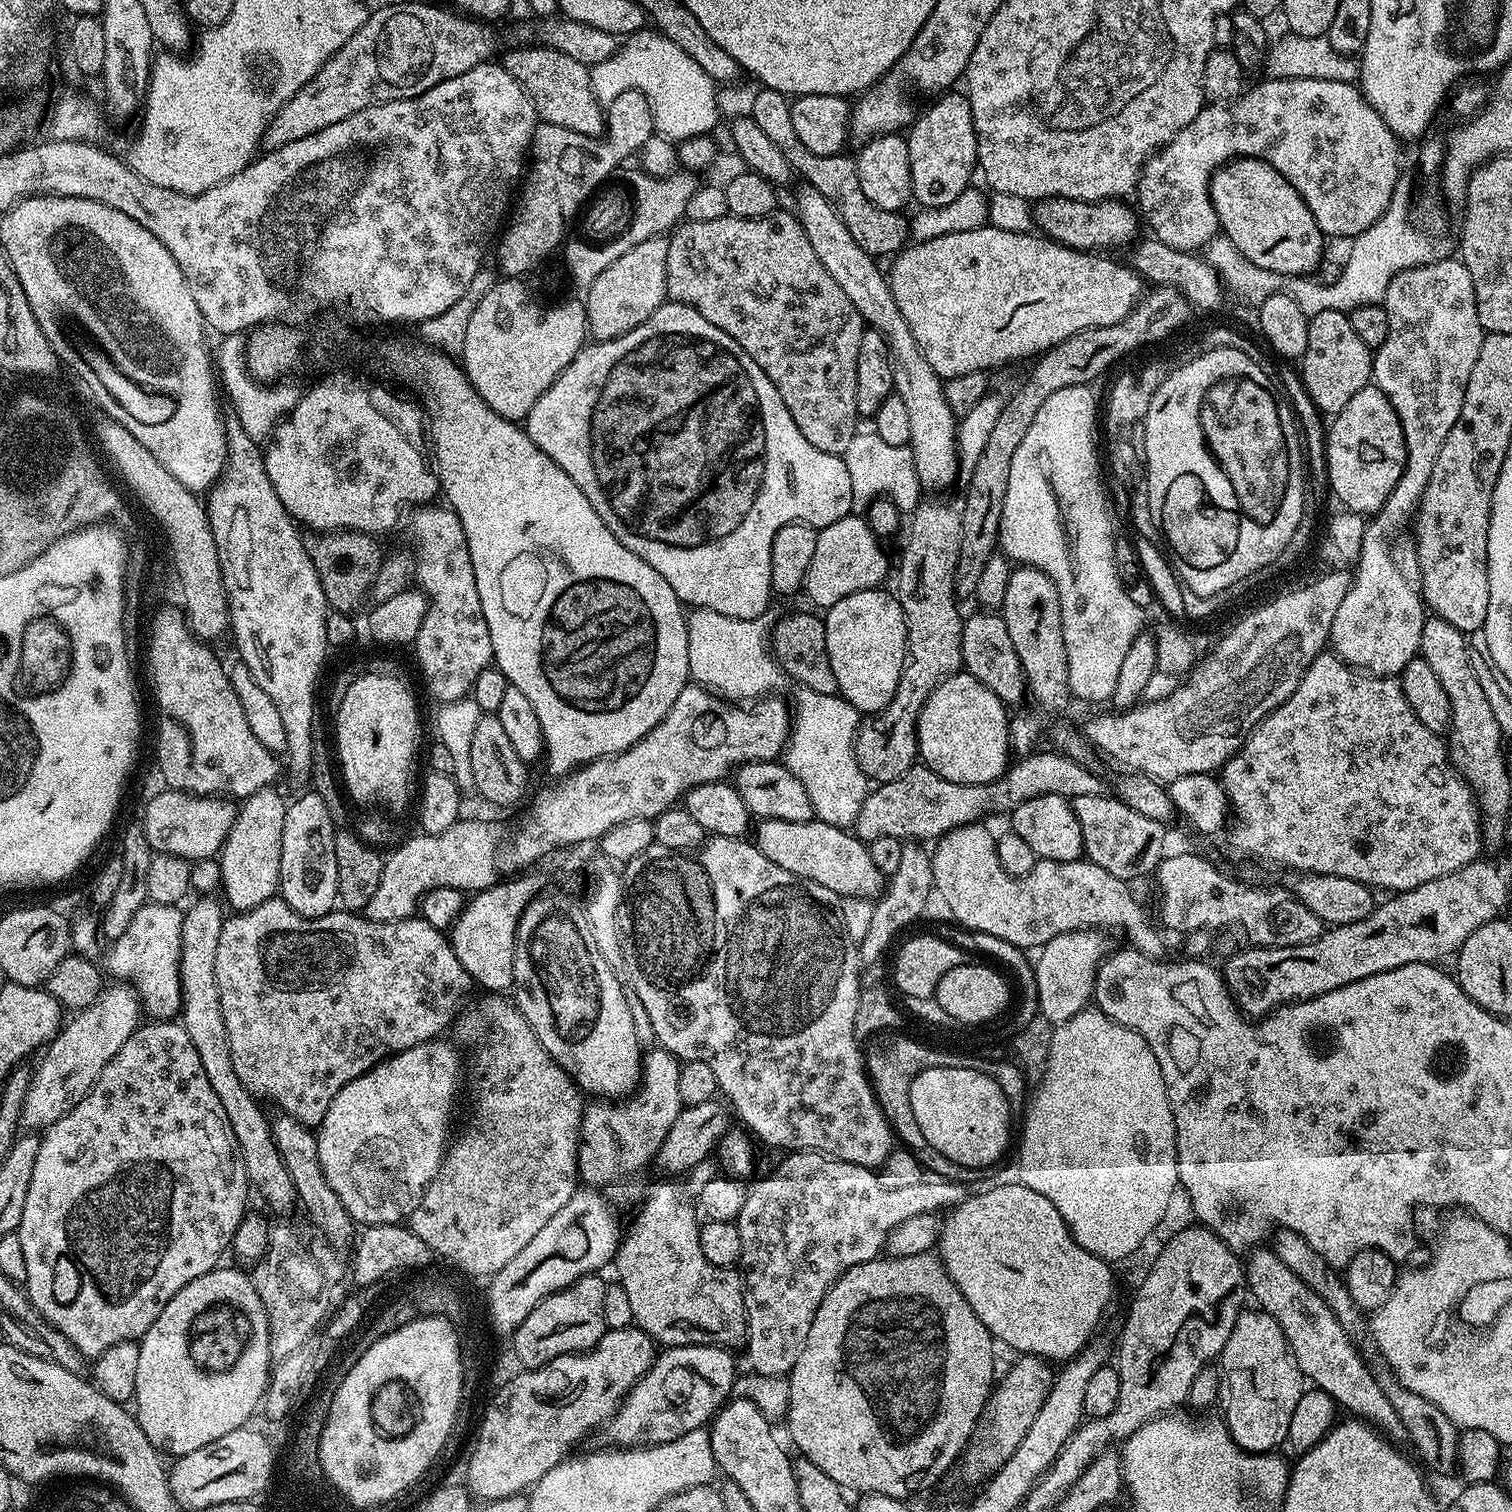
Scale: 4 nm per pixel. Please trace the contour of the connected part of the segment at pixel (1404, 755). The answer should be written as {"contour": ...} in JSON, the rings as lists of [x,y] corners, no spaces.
{"contour":[[[1332,650],[1321,651],[1320,655],[1314,658],[1314,662],[1310,662],[1294,694],[1290,694],[1290,698],[1286,698],[1282,706],[1273,710],[1244,737],[1244,744],[1225,762],[1218,779],[1224,787],[1224,793],[1228,795],[1230,812],[1234,817],[1226,832],[1228,844],[1232,847],[1233,854],[1241,856],[1244,860],[1261,860],[1264,864],[1293,868],[1291,871],[1296,874],[1313,872],[1354,878],[1373,890],[1385,888],[1385,893],[1395,894],[1414,890],[1434,878],[1442,878],[1442,874],[1450,874],[1462,866],[1471,864],[1481,855],[1480,805],[1476,802],[1472,787],[1460,777],[1460,773],[1452,764],[1445,741],[1437,733],[1426,730],[1422,722],[1418,722],[1418,714],[1410,710],[1410,702],[1406,702],[1406,694],[1402,694],[1399,679],[1374,676],[1367,671],[1357,670],[1344,663]]]}

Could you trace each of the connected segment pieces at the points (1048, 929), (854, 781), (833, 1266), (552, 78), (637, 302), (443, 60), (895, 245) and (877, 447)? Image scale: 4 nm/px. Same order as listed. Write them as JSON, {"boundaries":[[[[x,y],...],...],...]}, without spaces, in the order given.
{"boundaries":[[[[983,823],[963,824],[954,828],[935,841],[932,857],[932,882],[937,897],[944,899],[948,912],[955,923],[961,928],[971,928],[974,932],[990,934],[992,937],[1002,938],[1016,948],[1041,948],[1048,941],[1062,933],[1074,932],[1079,928],[1095,928],[1097,930],[1118,930],[1124,928],[1131,947],[1136,948],[1144,956],[1163,959],[1164,942],[1159,932],[1153,928],[1136,900],[1131,885],[1120,878],[1107,873],[1096,863],[1078,859],[1074,862],[1054,862],[1053,860],[1037,861],[1030,874],[1011,876],[1002,870],[1002,862],[998,862],[996,836]]],[[[806,687],[798,692],[783,763],[806,786],[815,819],[847,829],[855,825],[858,810],[870,791],[870,781],[856,761],[856,732],[862,714],[839,695],[818,694]]],[[[789,1151],[785,1156],[788,1157],[769,1176],[762,1177],[756,1185],[753,1183],[749,1187],[746,1206],[742,1206],[742,1214],[738,1214],[738,1218],[735,1220],[738,1234],[742,1234],[742,1254],[739,1267],[742,1269],[742,1279],[746,1289],[744,1294],[746,1326],[748,1327],[746,1353],[748,1352],[748,1360],[752,1363],[750,1368],[753,1373],[777,1378],[787,1377],[792,1371],[794,1362],[798,1362],[798,1354],[802,1354],[802,1346],[806,1346],[806,1334],[810,1334],[814,1314],[818,1314],[818,1306],[822,1306],[822,1298],[826,1298],[830,1286],[834,1286],[834,1282],[838,1282],[838,1278],[843,1272],[862,1262],[877,1259],[885,1251],[888,1235],[898,1226],[902,1226],[902,1222],[906,1222],[906,1218],[914,1218],[916,1214],[926,1214],[927,1212],[940,1214],[945,1210],[955,1208],[957,1204],[966,1199],[965,1185],[955,1184],[952,1180],[936,1178],[931,1181],[933,1184],[922,1182],[918,1186],[905,1186],[902,1190],[886,1190],[886,1186],[882,1186],[879,1175],[873,1169],[863,1168],[854,1162],[835,1160],[833,1156],[826,1156],[822,1152]]],[[[539,42],[516,47],[520,48],[506,53],[502,63],[514,82],[526,90],[530,102],[536,108],[537,117],[543,123],[566,126],[566,130],[574,130],[578,134],[603,137],[606,132],[606,112],[591,89],[589,65],[574,62],[570,54],[562,54]]],[[[664,236],[646,238],[646,242],[638,242],[634,250],[626,250],[622,258],[612,265],[606,266],[598,278],[586,290],[588,297],[583,297],[584,313],[588,319],[587,335],[593,341],[613,340],[634,326],[642,326],[658,306],[665,303],[666,290],[666,250],[668,242]]],[[[388,4],[377,12],[373,11],[356,33],[326,61],[322,70],[318,70],[318,74],[314,74],[314,78],[310,78],[310,82],[306,82],[302,90],[298,90],[298,94],[294,94],[294,98],[290,98],[290,102],[283,104],[274,114],[271,122],[264,127],[263,151],[273,152],[282,146],[290,146],[290,142],[298,142],[298,138],[306,138],[306,134],[318,134],[318,130],[326,130],[326,126],[334,126],[334,122],[342,122],[342,118],[350,118],[350,114],[358,114],[358,110],[366,110],[370,106],[378,106],[391,100],[414,100],[426,90],[438,86],[438,82],[446,82],[446,78],[458,78],[458,74],[466,74],[466,70],[474,70],[474,66],[489,63],[496,52],[496,36],[487,28],[489,25],[459,11],[445,8],[439,8],[436,4]]],[[[761,87],[754,101],[754,110],[751,115],[762,126],[763,132],[768,135],[786,154],[786,158],[792,163],[793,169],[805,176],[807,187],[818,190],[838,210],[842,222],[846,222],[846,230],[850,230],[850,235],[862,250],[875,253],[876,248],[881,248],[889,254],[905,247],[910,236],[910,220],[904,217],[903,211],[891,212],[882,210],[862,194],[862,186],[858,183],[858,170],[855,159],[851,155],[837,154],[835,156],[819,156],[808,149],[805,144],[801,144],[796,133],[796,121],[792,115],[789,97],[783,92],[773,88]]],[[[864,430],[857,431],[854,442],[846,446],[842,457],[842,467],[848,475],[848,485],[852,491],[852,507],[856,510],[864,510],[871,500],[876,500],[879,496],[888,496],[887,498],[896,507],[901,514],[911,514],[915,512],[916,507],[920,505],[922,499],[922,489],[920,479],[914,470],[914,454],[909,446],[889,446],[883,438],[878,438],[875,431]]]]}

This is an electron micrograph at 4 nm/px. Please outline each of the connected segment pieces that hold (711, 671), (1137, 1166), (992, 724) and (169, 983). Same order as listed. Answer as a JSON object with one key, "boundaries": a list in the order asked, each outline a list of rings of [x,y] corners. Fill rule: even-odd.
{"boundaries":[[[[692,608],[686,616],[688,622],[688,649],[690,650],[689,677],[700,687],[715,692],[717,696],[729,702],[752,702],[757,698],[767,697],[775,688],[786,683],[786,675],[780,668],[779,661],[773,656],[770,647],[770,624],[767,619],[743,620],[718,614],[714,610]]],[[[1095,1006],[1083,1008],[1078,1014],[1074,1014],[1074,1018],[1070,1018],[1065,1024],[1057,1024],[1054,1028],[1052,1038],[1052,1045],[1050,1046],[1048,1062],[1044,1068],[1042,1075],[1039,1077],[1040,1089],[1036,1092],[1036,1097],[1030,1100],[1027,1105],[1026,1113],[1028,1117],[1024,1120],[1024,1137],[1020,1140],[1020,1176],[1018,1176],[1019,1183],[1025,1184],[1030,1190],[1034,1190],[1038,1194],[1050,1198],[1050,1202],[1054,1202],[1058,1214],[1062,1214],[1062,1222],[1066,1222],[1068,1233],[1078,1242],[1078,1246],[1082,1246],[1086,1250],[1090,1250],[1090,1254],[1094,1254],[1099,1260],[1106,1260],[1109,1262],[1117,1262],[1116,1260],[1124,1260],[1127,1256],[1132,1256],[1144,1244],[1144,1239],[1159,1226],[1164,1220],[1164,1215],[1168,1212],[1168,1207],[1172,1204],[1172,1199],[1175,1198],[1176,1192],[1178,1196],[1178,1185],[1180,1179],[1178,1178],[1178,1158],[1176,1157],[1176,1127],[1174,1126],[1174,1114],[1170,1110],[1170,1098],[1166,1094],[1166,1082],[1162,1078],[1162,1070],[1158,1066],[1158,1058],[1154,1058],[1154,1050],[1150,1050],[1150,1046],[1146,1042],[1146,1038],[1142,1038],[1140,1032],[1135,1032],[1132,1028],[1122,1026],[1118,1022],[1114,1022],[1109,1018],[1105,1012],[1101,1012]]],[[[966,671],[946,678],[926,698],[916,727],[916,750],[925,768],[959,784],[991,784],[1010,767],[1009,709]]],[[[146,903],[130,918],[130,926],[115,937],[108,957],[102,960],[109,977],[129,985],[140,999],[145,1017],[168,1022],[180,1010],[180,939],[184,913],[175,904]]]]}

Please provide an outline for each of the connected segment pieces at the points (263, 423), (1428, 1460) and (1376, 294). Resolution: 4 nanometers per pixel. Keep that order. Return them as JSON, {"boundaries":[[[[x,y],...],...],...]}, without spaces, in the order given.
{"boundaries":[[[[235,332],[223,337],[219,341],[220,349],[215,349],[215,361],[218,367],[218,376],[222,383],[222,390],[228,394],[232,402],[234,418],[239,421],[246,434],[257,442],[264,442],[271,437],[276,425],[300,400],[302,388],[296,384],[286,382],[261,382],[248,370],[248,360],[244,357],[246,347],[245,333]]],[[[1376,1358],[1376,1361],[1371,1361],[1370,1371],[1375,1382],[1378,1383],[1385,1394],[1387,1401],[1390,1402],[1390,1406],[1402,1419],[1405,1435],[1416,1448],[1419,1454],[1417,1454],[1417,1457],[1421,1460],[1423,1467],[1429,1473],[1431,1473],[1430,1471],[1437,1472],[1440,1476],[1448,1476],[1451,1472],[1453,1475],[1456,1451],[1460,1441],[1460,1432],[1456,1423],[1450,1418],[1446,1418],[1446,1414],[1442,1414],[1442,1410],[1438,1406],[1434,1406],[1434,1402],[1430,1402],[1429,1399],[1420,1394],[1414,1394],[1409,1388],[1402,1386],[1392,1372],[1392,1368],[1389,1364],[1384,1363],[1383,1359]]],[[[1401,178],[1394,186],[1394,194],[1390,198],[1390,206],[1370,226],[1370,230],[1362,230],[1362,234],[1351,237],[1353,250],[1347,259],[1341,277],[1333,285],[1323,285],[1317,279],[1308,276],[1291,276],[1278,274],[1274,270],[1262,270],[1262,266],[1254,266],[1250,258],[1246,258],[1230,242],[1230,238],[1217,234],[1206,246],[1208,265],[1220,275],[1220,282],[1229,293],[1232,292],[1240,300],[1252,306],[1258,306],[1270,298],[1270,294],[1286,294],[1286,298],[1294,298],[1294,302],[1302,309],[1302,314],[1309,318],[1322,314],[1326,310],[1349,313],[1363,304],[1379,304],[1384,299],[1390,282],[1402,270],[1410,270],[1414,266],[1433,264],[1441,259],[1442,252],[1434,241],[1428,240],[1429,233],[1412,225],[1408,215],[1412,212],[1412,184],[1408,178]]]]}

